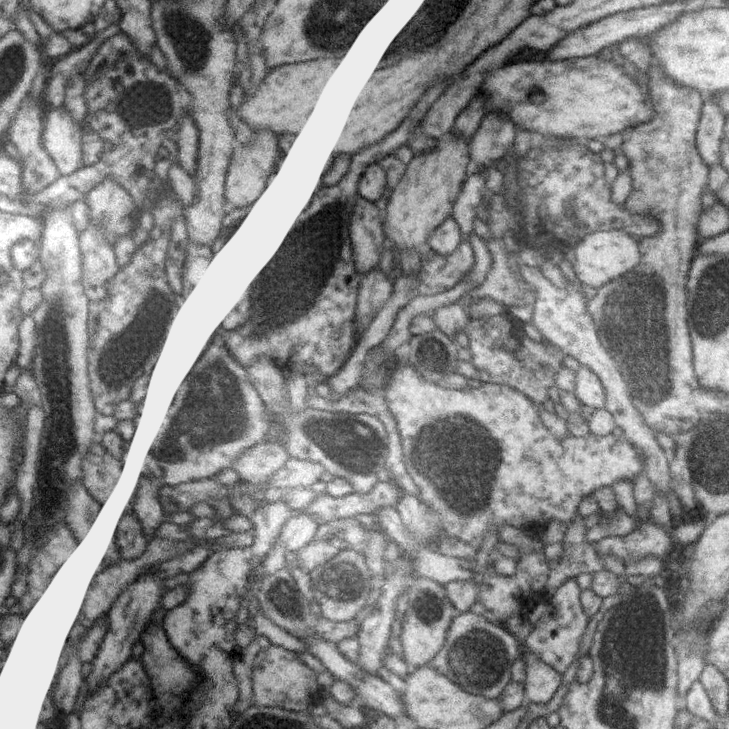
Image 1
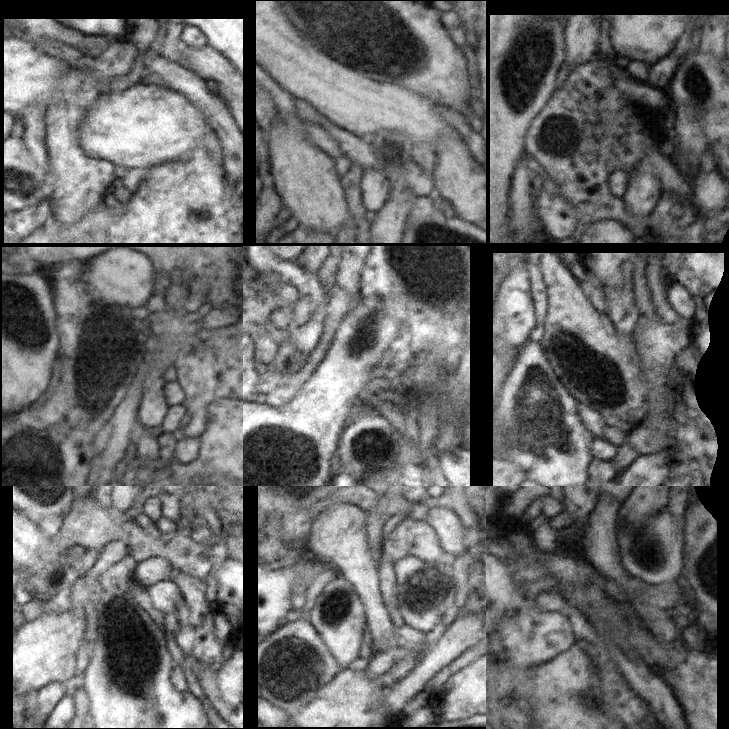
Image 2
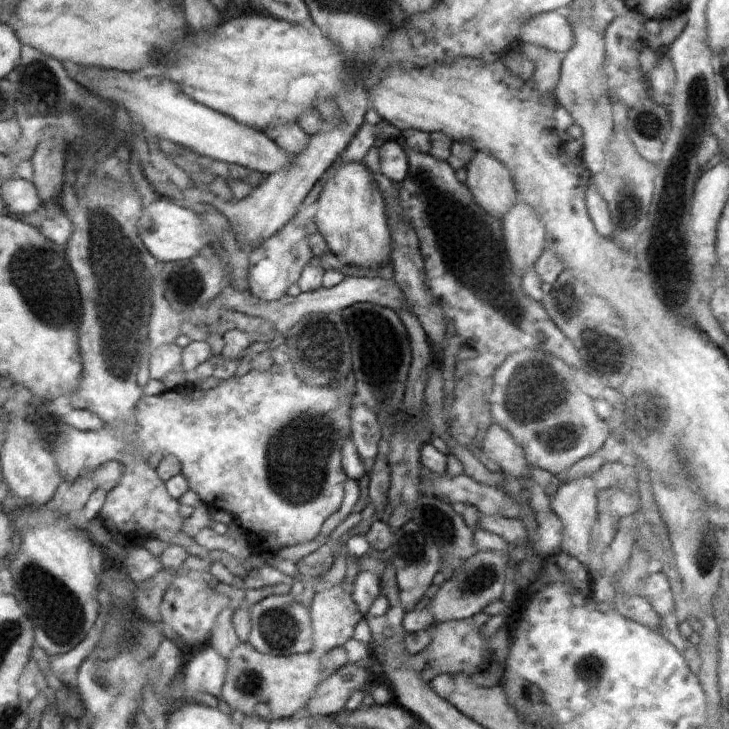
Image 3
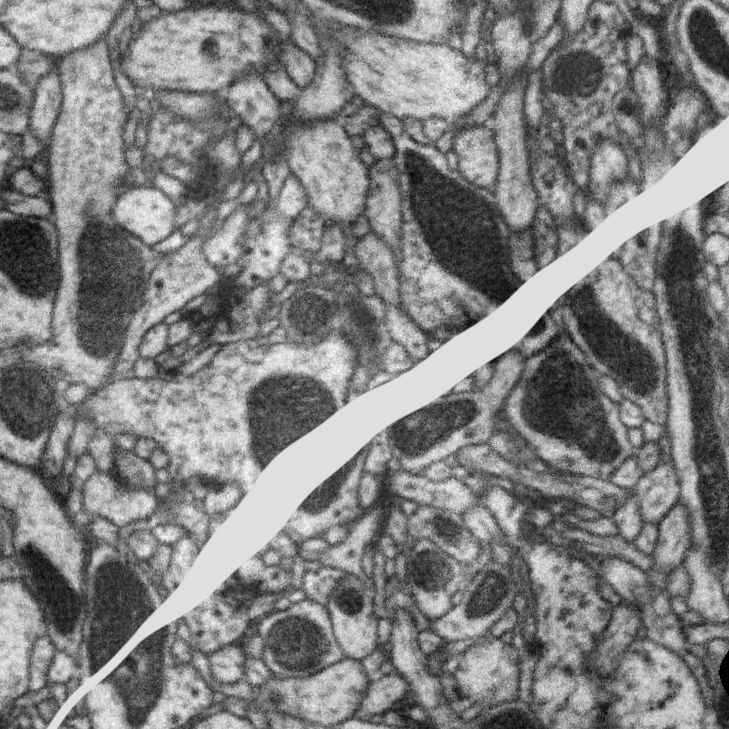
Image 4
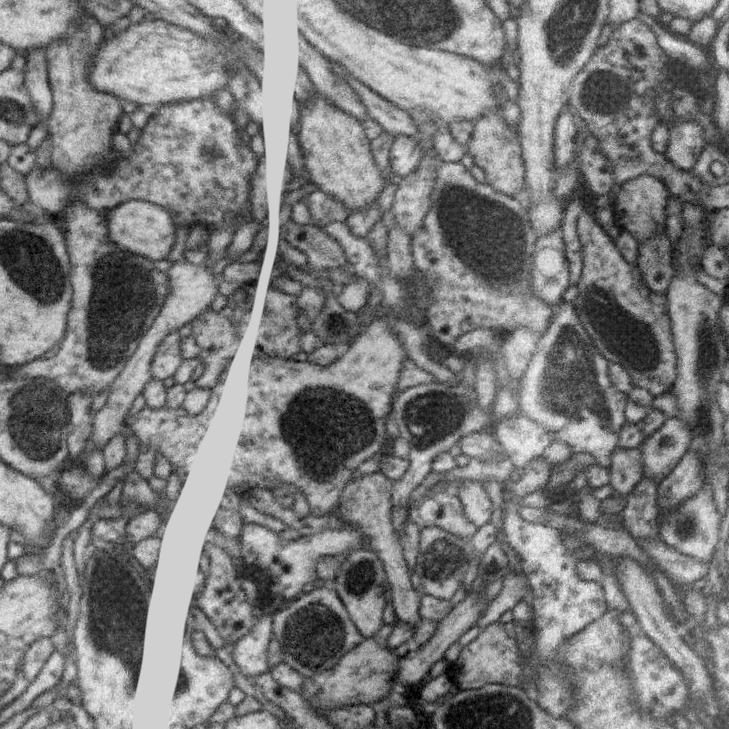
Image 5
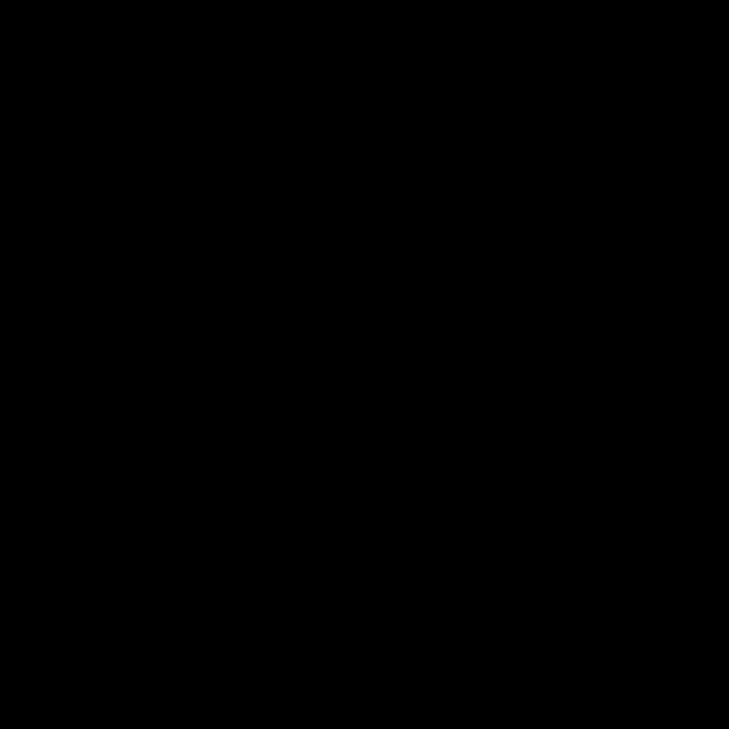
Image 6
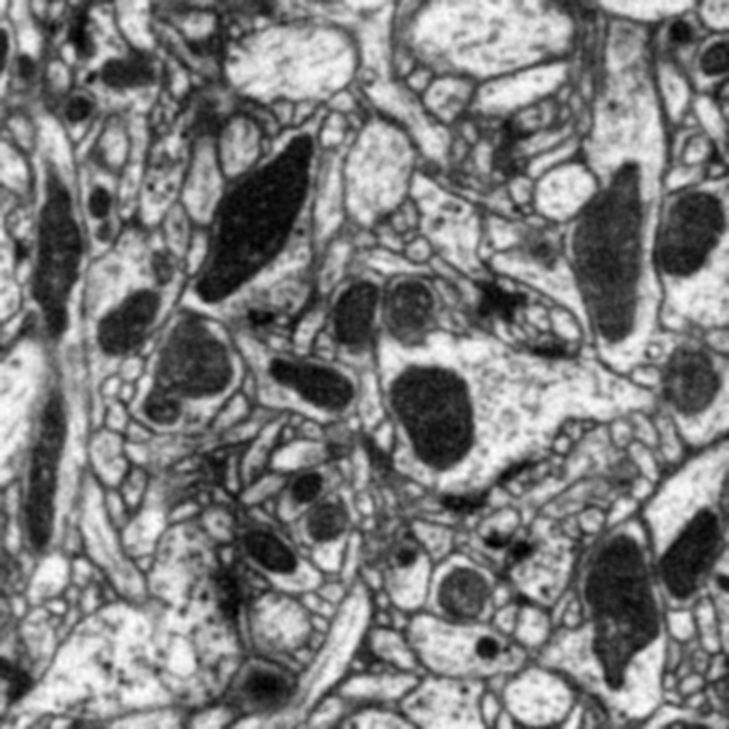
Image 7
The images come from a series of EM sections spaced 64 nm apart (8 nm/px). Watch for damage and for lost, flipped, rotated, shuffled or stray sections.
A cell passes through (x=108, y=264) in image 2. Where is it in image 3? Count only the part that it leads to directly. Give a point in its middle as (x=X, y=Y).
(x=171, y=233)

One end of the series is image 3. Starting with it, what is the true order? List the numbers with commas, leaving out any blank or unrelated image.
3, 7, 4, 1, 5, 2

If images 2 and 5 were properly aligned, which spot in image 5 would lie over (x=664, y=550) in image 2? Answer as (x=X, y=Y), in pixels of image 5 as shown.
(x=703, y=522)

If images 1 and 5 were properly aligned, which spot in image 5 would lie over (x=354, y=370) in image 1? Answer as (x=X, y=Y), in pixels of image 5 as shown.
(x=425, y=344)

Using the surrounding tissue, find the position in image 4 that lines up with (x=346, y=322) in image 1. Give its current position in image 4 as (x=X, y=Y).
(x=403, y=277)

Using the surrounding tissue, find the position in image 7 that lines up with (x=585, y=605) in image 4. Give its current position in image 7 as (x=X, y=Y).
(x=173, y=567)

